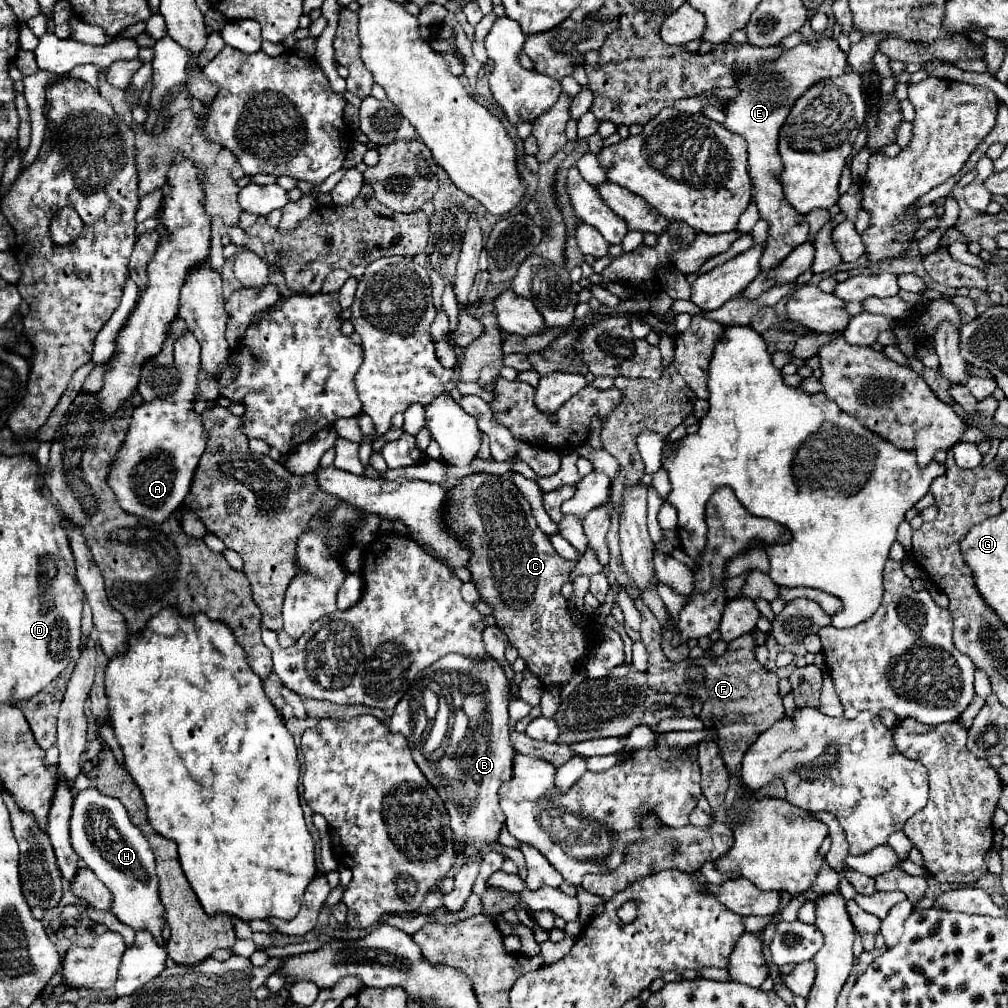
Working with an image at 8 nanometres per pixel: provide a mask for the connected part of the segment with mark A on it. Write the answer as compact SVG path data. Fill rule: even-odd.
M190 332L174 342L174 364L180 378L178 390L172 396L144 402L134 410L124 448L120 450L120 456L116 456L112 476L108 476L108 482L126 512L158 524L184 502L196 464L206 446L206 432L200 424L200 416L192 412L200 374L200 344Z

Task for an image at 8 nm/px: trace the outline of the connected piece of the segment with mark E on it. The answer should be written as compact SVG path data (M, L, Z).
M822 38L816 46L804 42L784 52L776 62L770 62L758 68L758 74L754 78L748 78L738 86L742 94L728 104L724 126L740 134L748 142L748 168L756 188L756 206L760 210L760 216L770 222L766 250L762 256L762 272L776 266L780 260L784 260L784 256L788 256L788 252L792 252L792 248L808 240L806 216L798 214L786 202L782 194L782 186L776 180L778 172L782 170L782 160L778 154L778 130L784 124L796 96L800 96L804 88L810 88L812 84L816 84L816 80L842 76L844 64L846 64L844 52L830 38Z

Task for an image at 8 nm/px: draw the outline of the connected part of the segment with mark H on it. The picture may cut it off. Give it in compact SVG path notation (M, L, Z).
M96 788L78 792L70 818L70 836L80 860L114 894L112 912L118 916L118 920L132 926L134 930L146 928L152 932L152 936L160 936L164 924L164 906L160 904L158 896L154 854L144 834L130 822L122 802L98 792Z

